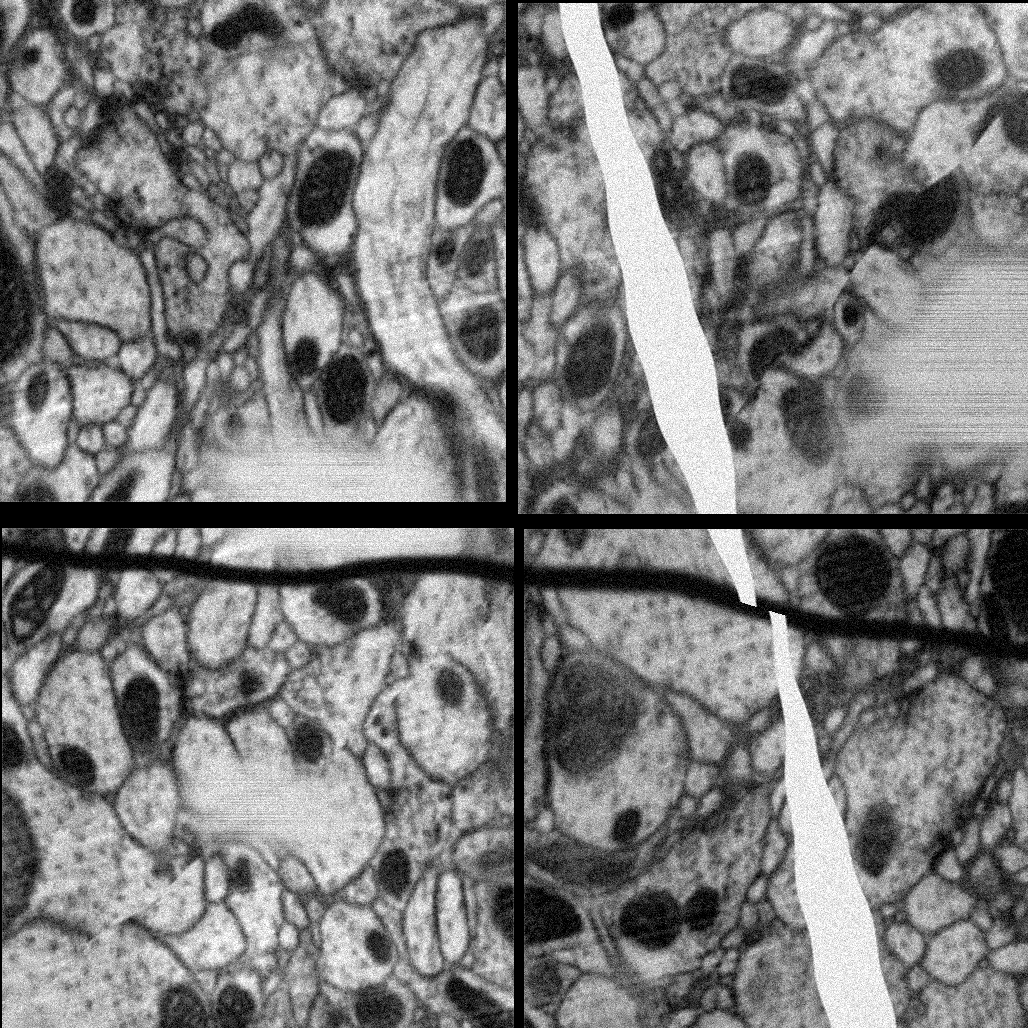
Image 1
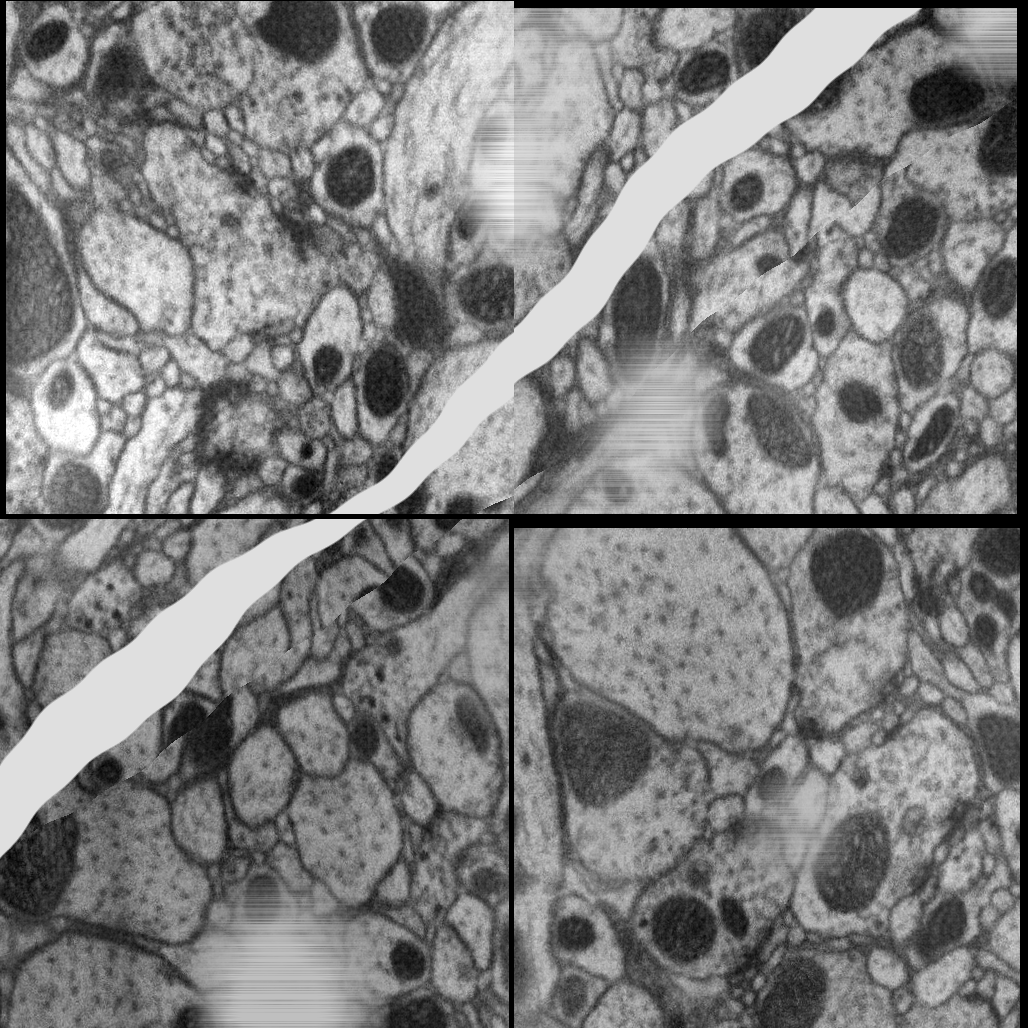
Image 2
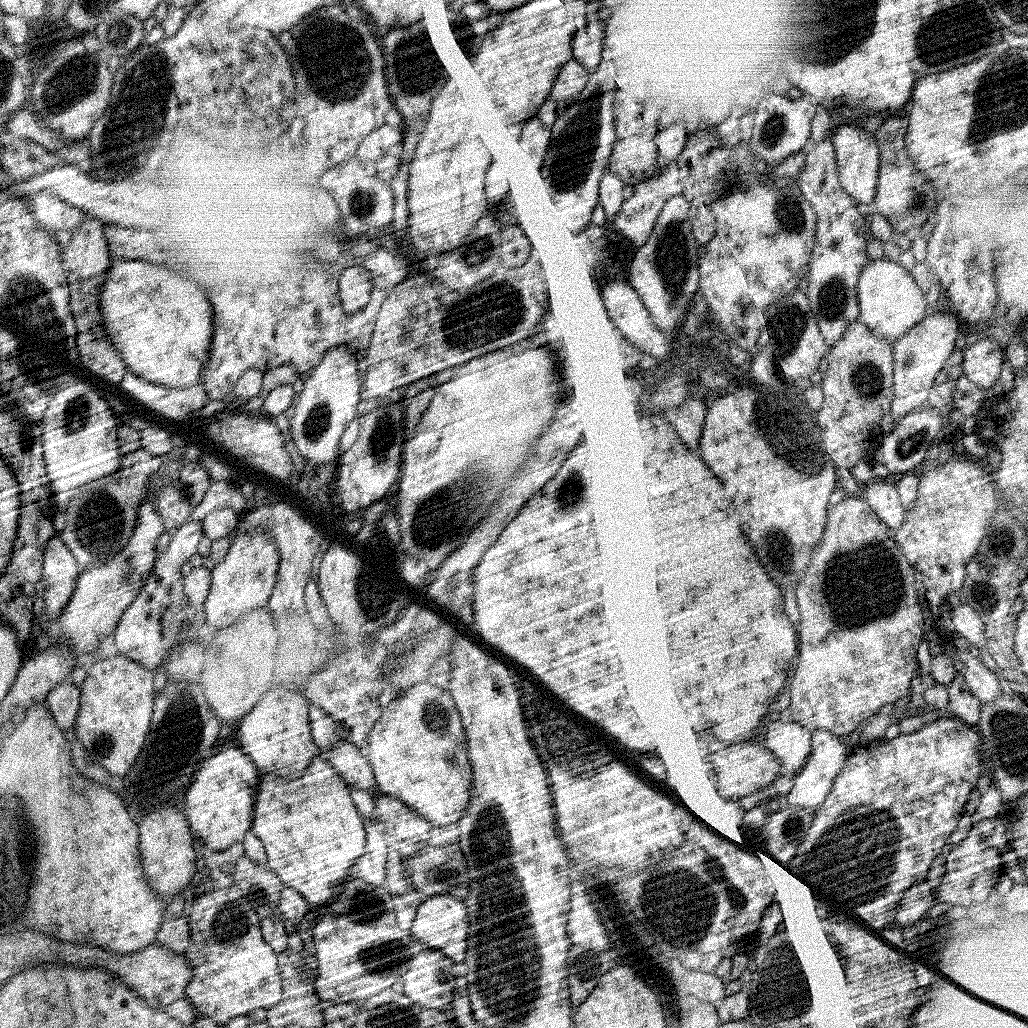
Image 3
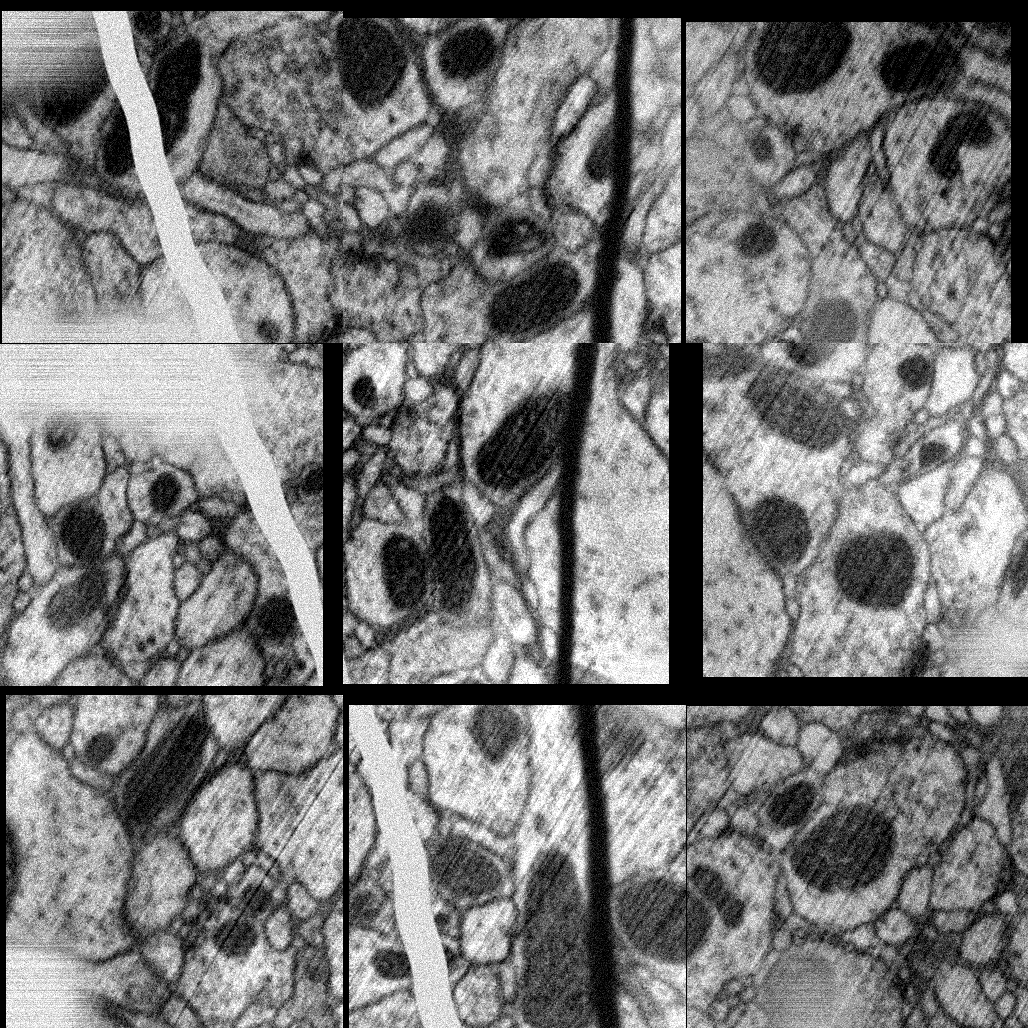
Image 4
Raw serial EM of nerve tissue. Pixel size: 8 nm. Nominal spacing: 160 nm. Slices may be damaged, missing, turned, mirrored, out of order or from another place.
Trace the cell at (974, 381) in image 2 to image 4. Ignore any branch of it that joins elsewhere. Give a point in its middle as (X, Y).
(1023, 356)

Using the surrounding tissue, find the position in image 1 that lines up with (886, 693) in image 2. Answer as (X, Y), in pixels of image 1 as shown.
(906, 651)

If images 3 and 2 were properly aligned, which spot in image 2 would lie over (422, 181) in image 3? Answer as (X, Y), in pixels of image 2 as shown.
(409, 155)

